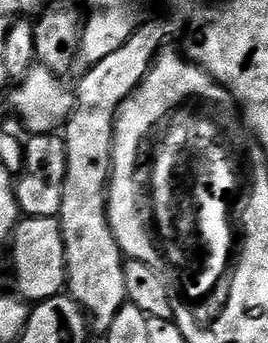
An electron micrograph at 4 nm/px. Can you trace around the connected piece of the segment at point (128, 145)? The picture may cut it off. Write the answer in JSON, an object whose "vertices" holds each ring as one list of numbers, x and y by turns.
{"vertices":[[188,59,176,61,172,69,165,73,153,71,142,79,142,83,122,103,120,112,116,114,114,139,112,140,112,173,108,176,108,222,114,231,114,239,118,239,118,247,130,261,141,261,146,267,160,265,156,261,156,253,152,253,152,241,148,241,148,233,144,233,144,225,140,225,140,209,136,209,136,185,132,185,132,164,136,161,136,141,144,137,144,129,172,105,172,101,180,101,184,93,188,93,188,69,193,62]]}

